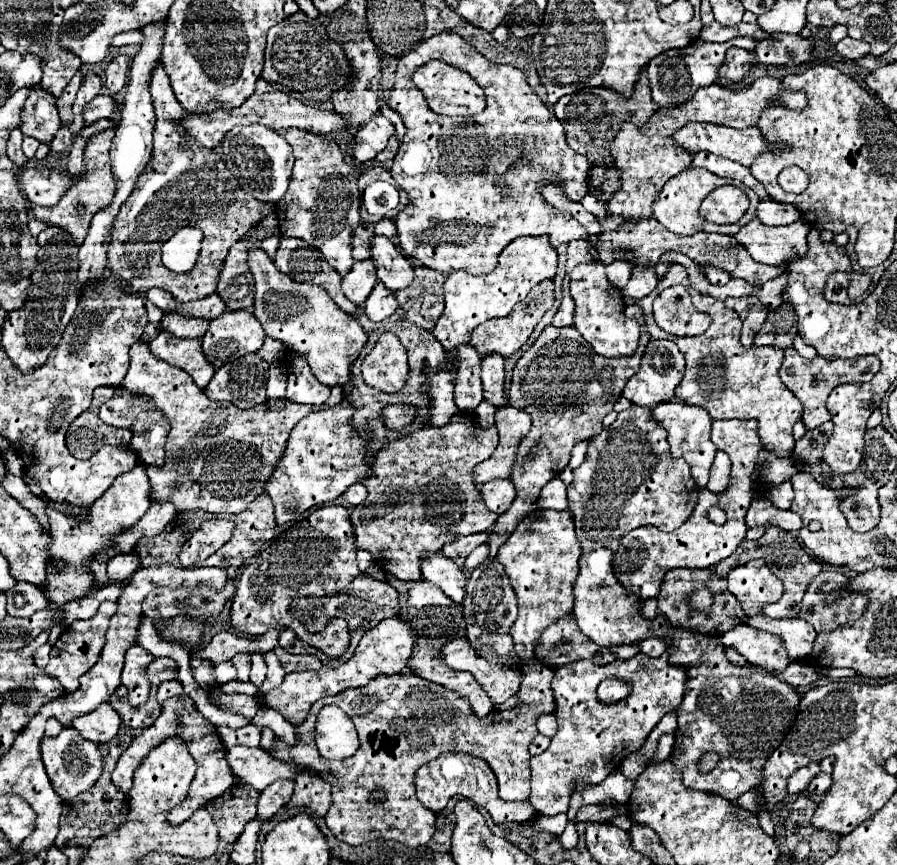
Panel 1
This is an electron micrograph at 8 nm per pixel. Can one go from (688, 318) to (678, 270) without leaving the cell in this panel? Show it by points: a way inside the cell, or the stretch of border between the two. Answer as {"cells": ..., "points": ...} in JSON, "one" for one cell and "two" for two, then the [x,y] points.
{"cells":"two","points":[[675,286],[682,285]]}

